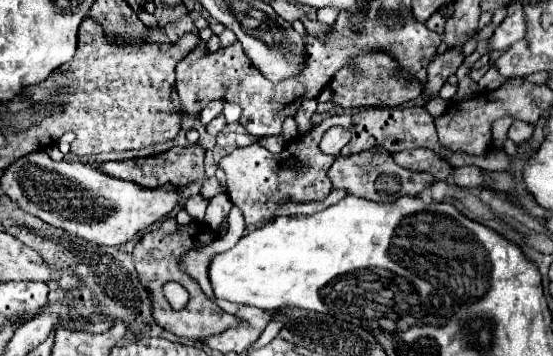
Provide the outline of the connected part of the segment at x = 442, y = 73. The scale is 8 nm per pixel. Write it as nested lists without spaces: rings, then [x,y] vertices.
[[[454,49],[454,53],[442,53],[436,55],[430,65],[428,65],[428,77],[426,77],[426,85],[422,91],[424,101],[430,101],[438,95],[440,87],[446,83],[446,79],[456,73],[456,69],[462,65],[464,57],[462,57],[462,49]]]

